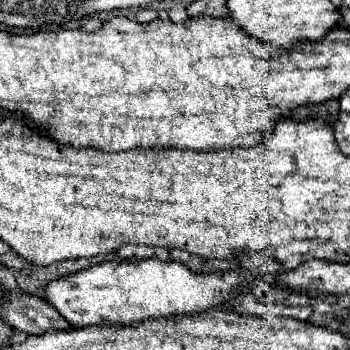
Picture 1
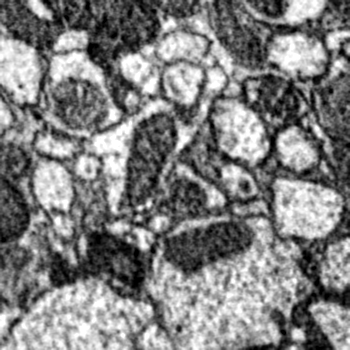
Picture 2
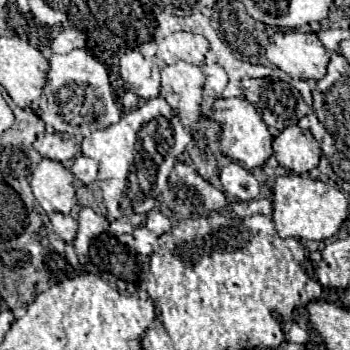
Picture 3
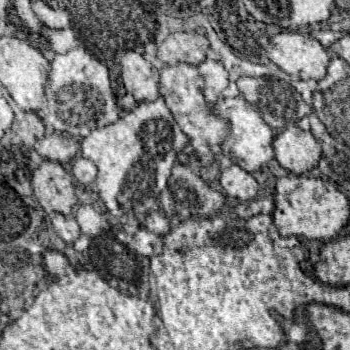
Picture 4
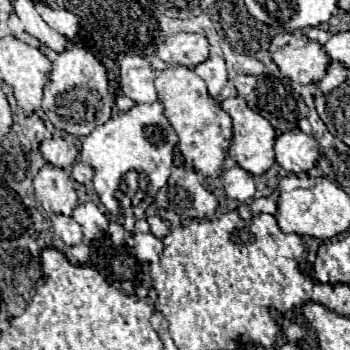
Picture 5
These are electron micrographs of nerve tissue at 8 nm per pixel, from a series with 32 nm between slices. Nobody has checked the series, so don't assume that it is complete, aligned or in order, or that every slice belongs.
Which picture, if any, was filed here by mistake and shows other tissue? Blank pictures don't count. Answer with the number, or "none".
1

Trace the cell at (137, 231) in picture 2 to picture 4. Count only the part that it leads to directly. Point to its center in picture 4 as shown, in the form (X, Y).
(147, 245)

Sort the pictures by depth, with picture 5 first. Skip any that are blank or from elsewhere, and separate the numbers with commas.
5, 4, 3, 2

